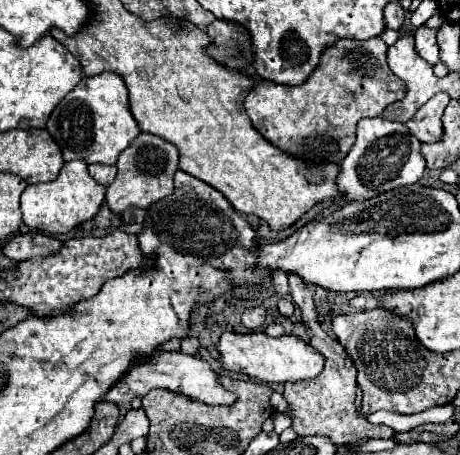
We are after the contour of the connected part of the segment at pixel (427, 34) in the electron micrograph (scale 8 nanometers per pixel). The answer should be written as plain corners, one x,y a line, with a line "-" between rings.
420,27
416,29
416,51
422,59
426,59
430,65
436,65
440,61
440,49
436,45
436,29
430,27

